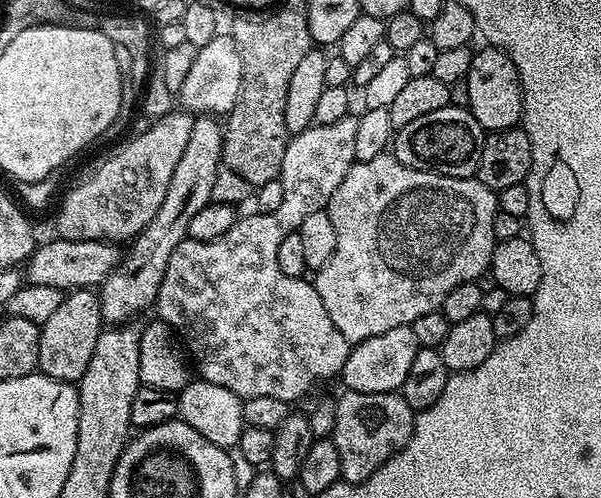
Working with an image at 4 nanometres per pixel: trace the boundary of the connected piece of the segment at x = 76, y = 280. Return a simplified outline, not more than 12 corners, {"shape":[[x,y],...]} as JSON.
{"shape":[[108,240],[38,243],[23,264],[35,286],[93,290],[123,260]]}

